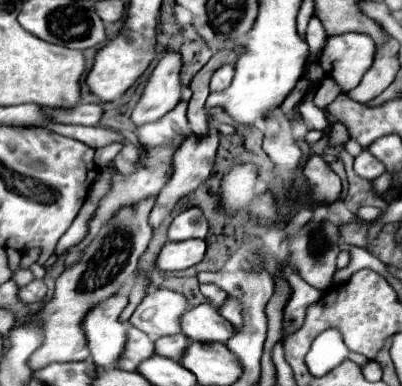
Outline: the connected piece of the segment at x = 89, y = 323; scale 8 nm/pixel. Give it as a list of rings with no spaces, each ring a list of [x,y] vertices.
[[[119,292],[99,304],[93,304],[87,310],[87,316],[83,316],[83,332],[87,336],[91,360],[97,366],[117,366],[127,332],[127,326],[119,322],[119,314],[127,302],[129,296]]]

